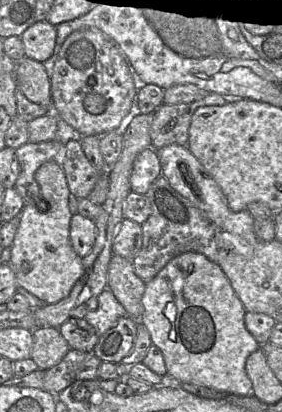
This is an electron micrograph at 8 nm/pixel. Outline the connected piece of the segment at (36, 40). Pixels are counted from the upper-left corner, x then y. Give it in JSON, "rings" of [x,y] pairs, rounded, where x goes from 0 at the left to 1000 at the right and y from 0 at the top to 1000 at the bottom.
{"rings":[[[167,51],[113,58],[71,87],[89,138],[135,150],[167,148],[191,126],[199,87],[199,66]]]}

